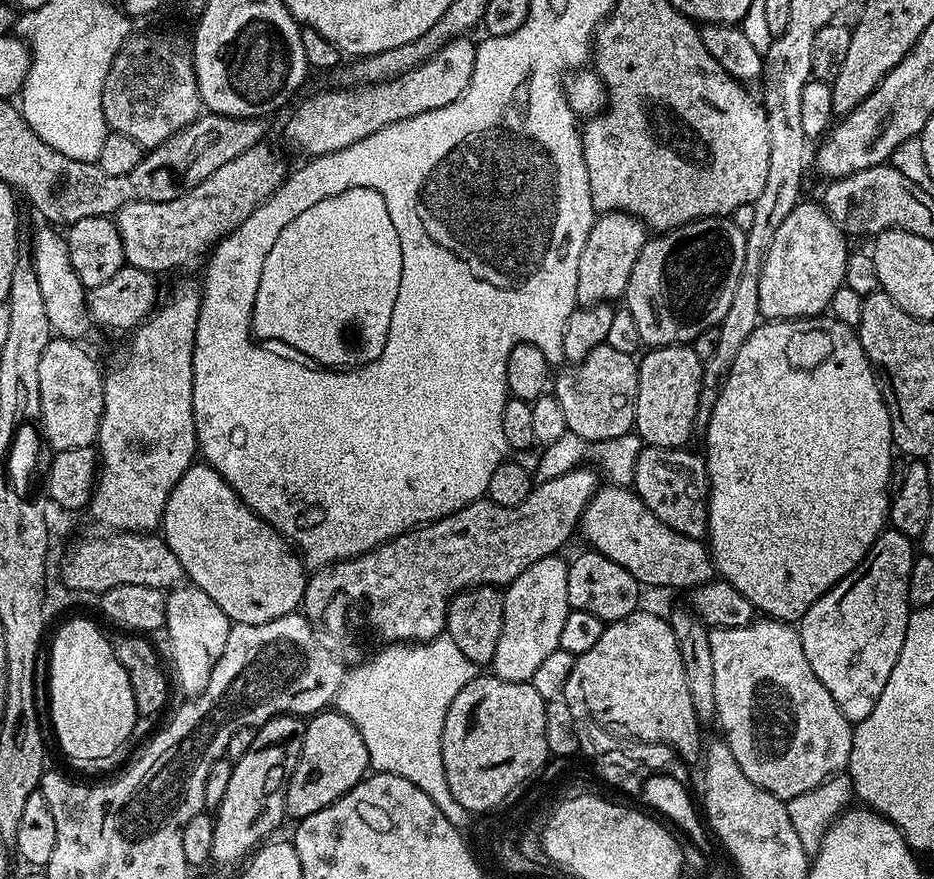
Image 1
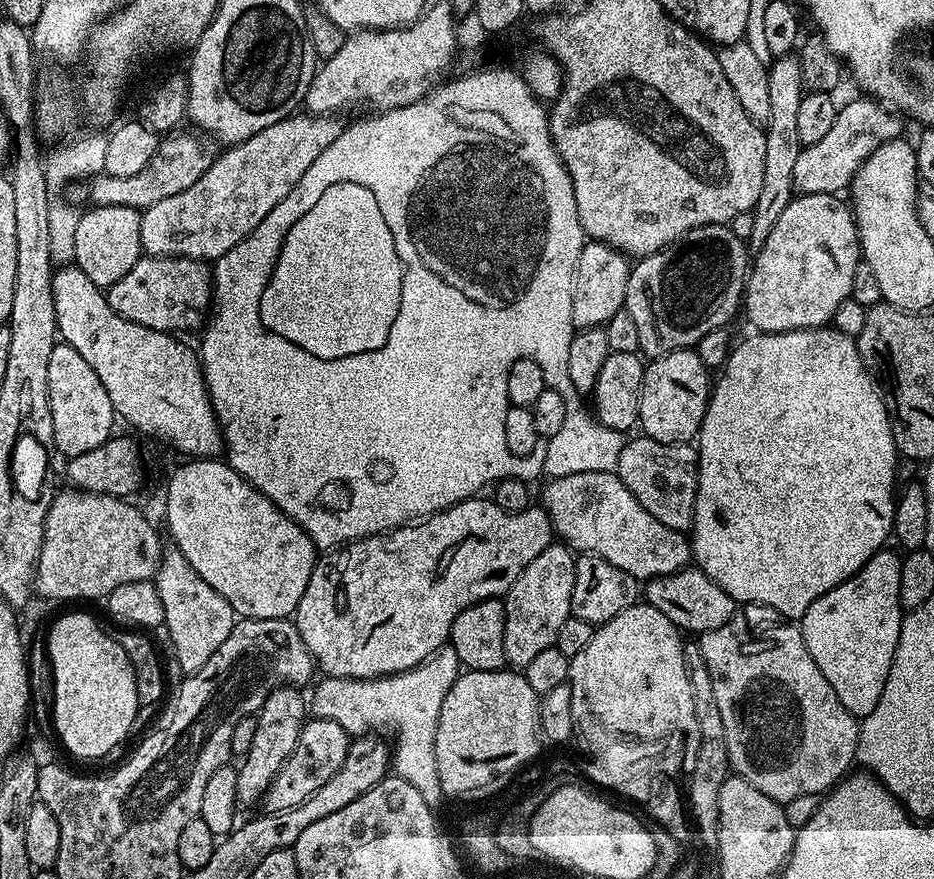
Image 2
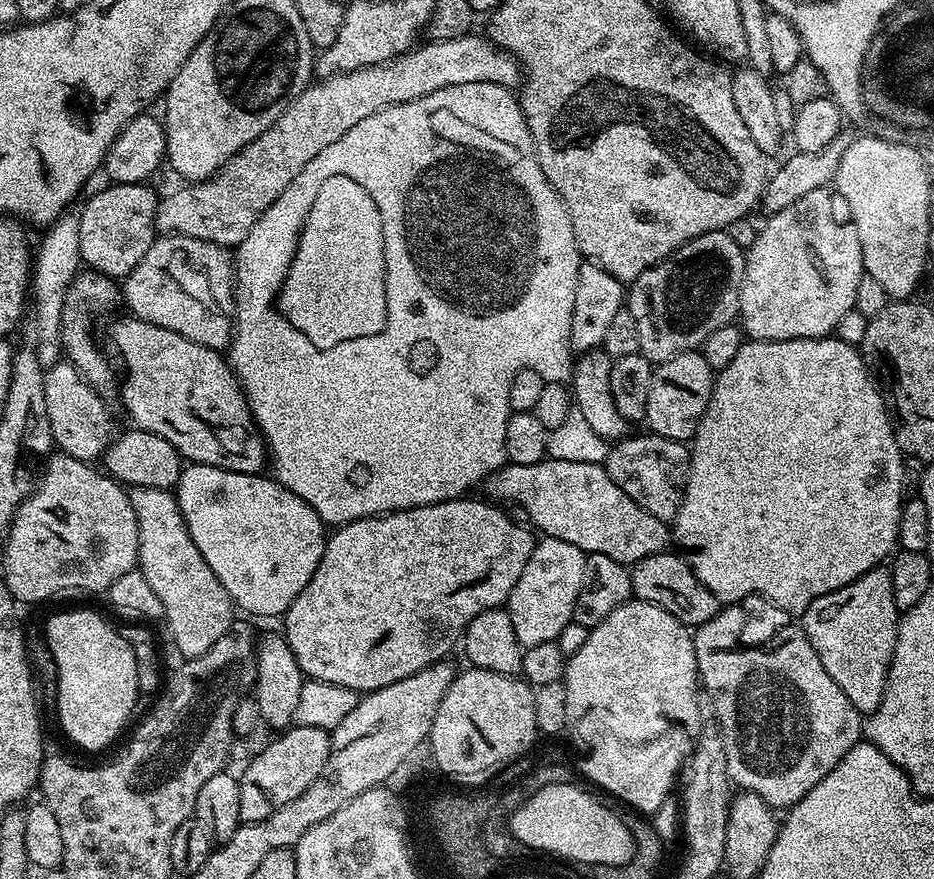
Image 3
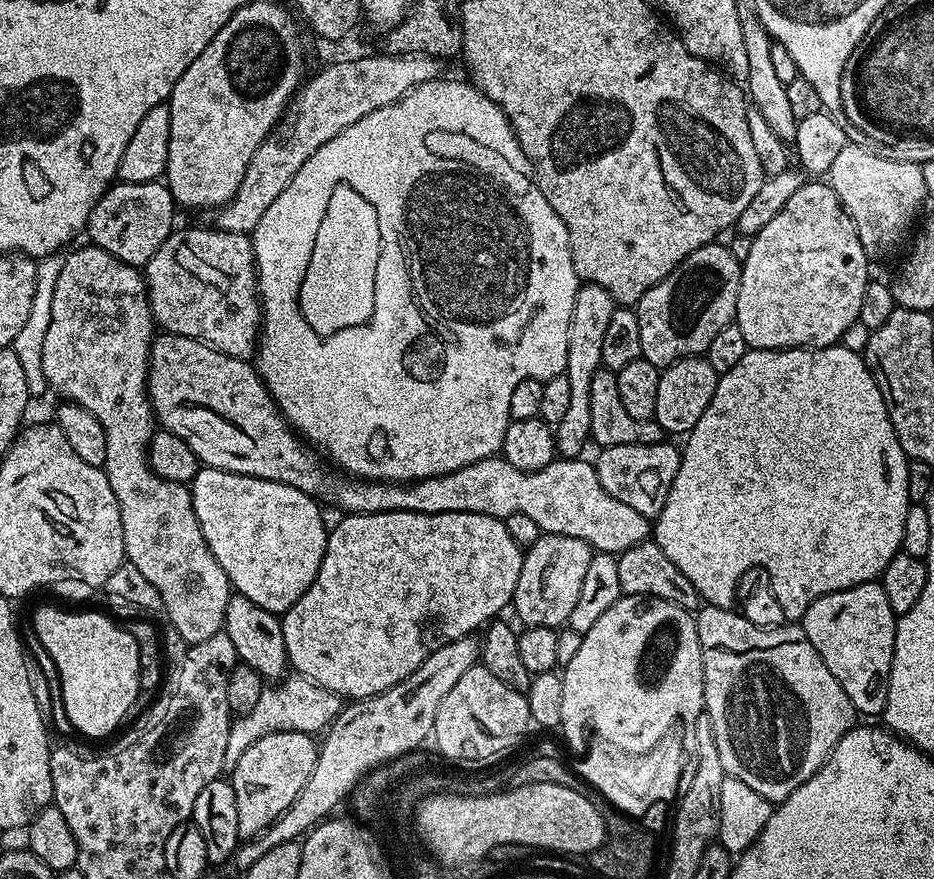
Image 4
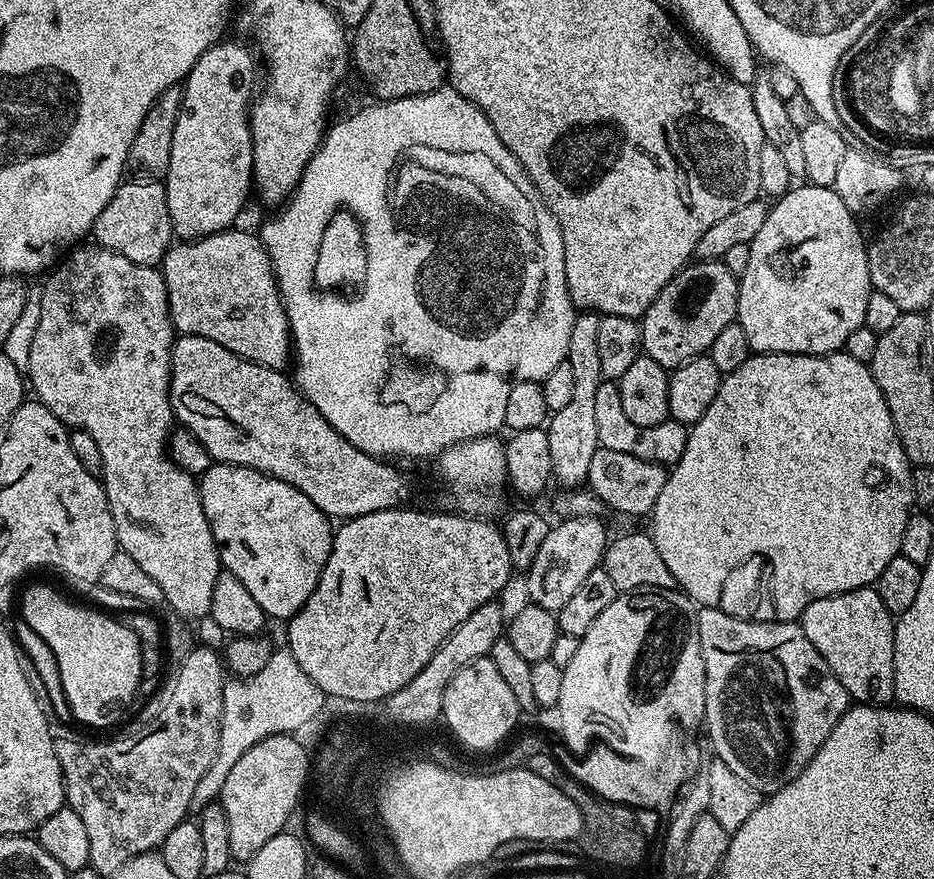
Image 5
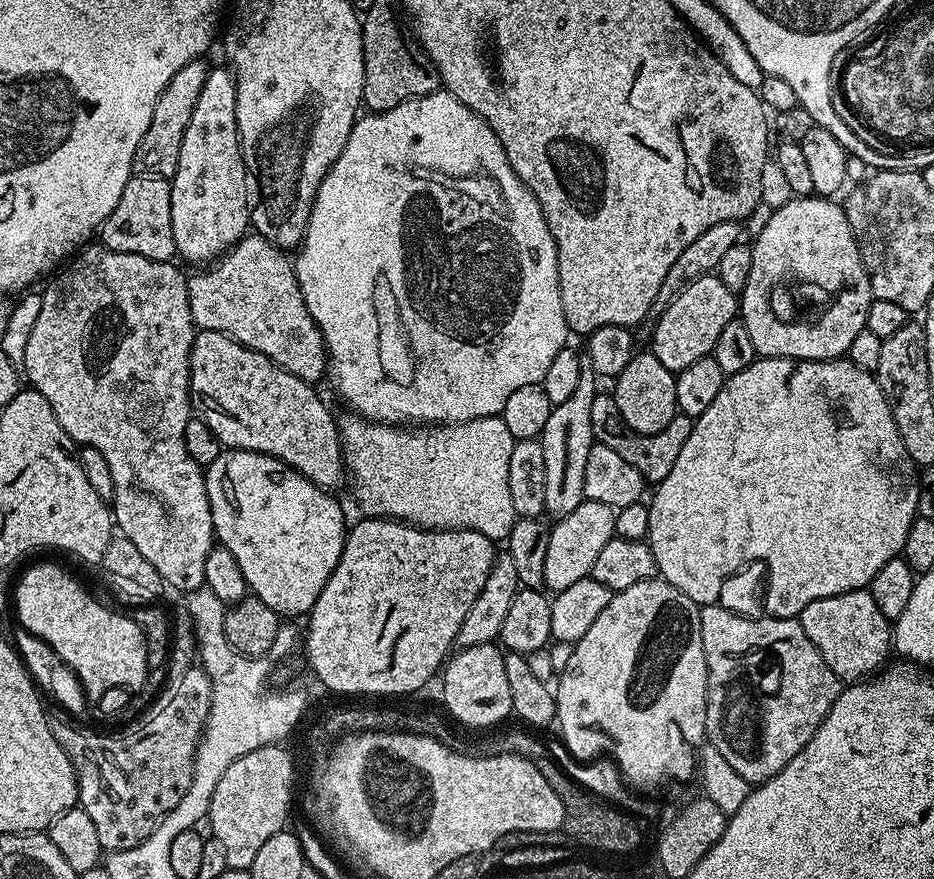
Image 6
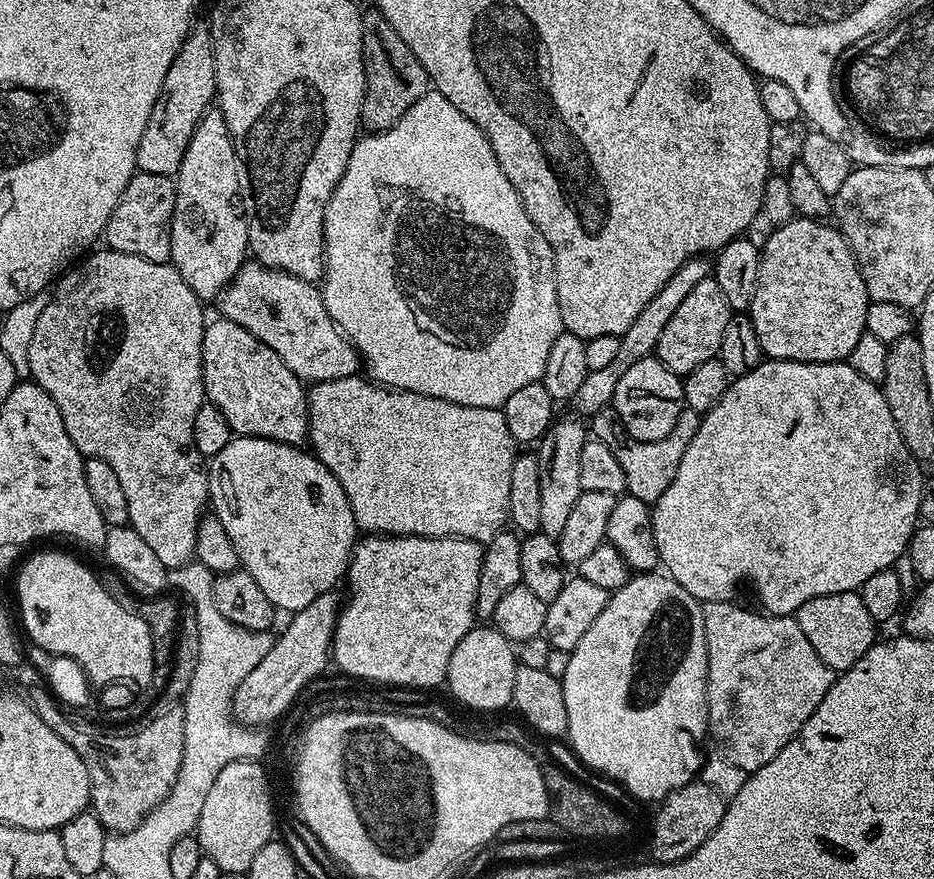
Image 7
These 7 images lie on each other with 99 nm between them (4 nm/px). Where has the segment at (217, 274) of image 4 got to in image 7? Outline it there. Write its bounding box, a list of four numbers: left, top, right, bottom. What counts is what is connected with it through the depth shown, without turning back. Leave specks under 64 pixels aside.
[219,262,361,384]

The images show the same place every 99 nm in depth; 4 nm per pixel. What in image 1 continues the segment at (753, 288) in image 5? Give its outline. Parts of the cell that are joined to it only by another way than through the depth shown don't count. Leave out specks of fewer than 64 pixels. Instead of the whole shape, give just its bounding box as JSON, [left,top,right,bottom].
[758,203,850,320]

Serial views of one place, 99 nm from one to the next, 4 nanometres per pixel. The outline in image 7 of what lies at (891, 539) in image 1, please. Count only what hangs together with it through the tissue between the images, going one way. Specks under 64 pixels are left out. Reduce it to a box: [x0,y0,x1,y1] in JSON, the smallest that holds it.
[795,591,878,674]

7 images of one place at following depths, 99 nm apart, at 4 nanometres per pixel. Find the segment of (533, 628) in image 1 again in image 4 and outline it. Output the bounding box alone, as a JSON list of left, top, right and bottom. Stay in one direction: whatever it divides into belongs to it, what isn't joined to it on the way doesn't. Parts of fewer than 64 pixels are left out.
[511,534,593,630]

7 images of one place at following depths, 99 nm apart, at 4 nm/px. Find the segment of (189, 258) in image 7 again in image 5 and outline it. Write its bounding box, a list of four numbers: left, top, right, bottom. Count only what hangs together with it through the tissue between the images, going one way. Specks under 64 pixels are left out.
[162,40,258,241]

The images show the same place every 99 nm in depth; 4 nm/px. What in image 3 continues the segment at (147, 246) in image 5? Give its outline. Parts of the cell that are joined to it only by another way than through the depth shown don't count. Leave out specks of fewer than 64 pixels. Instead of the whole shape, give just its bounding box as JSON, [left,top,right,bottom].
[79,183,160,278]

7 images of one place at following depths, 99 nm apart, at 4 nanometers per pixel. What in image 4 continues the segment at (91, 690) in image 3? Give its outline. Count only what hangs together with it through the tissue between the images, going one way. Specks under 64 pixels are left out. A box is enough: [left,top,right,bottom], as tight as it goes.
[30,604,140,736]

